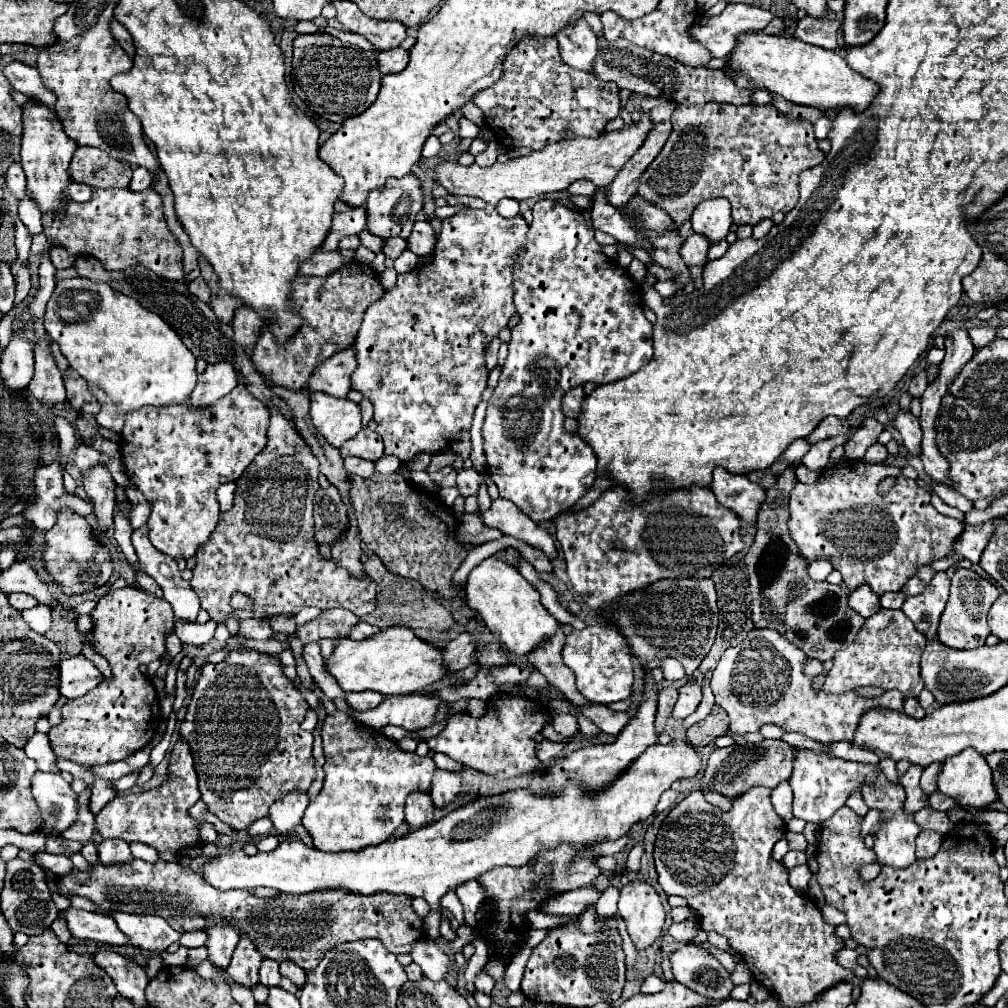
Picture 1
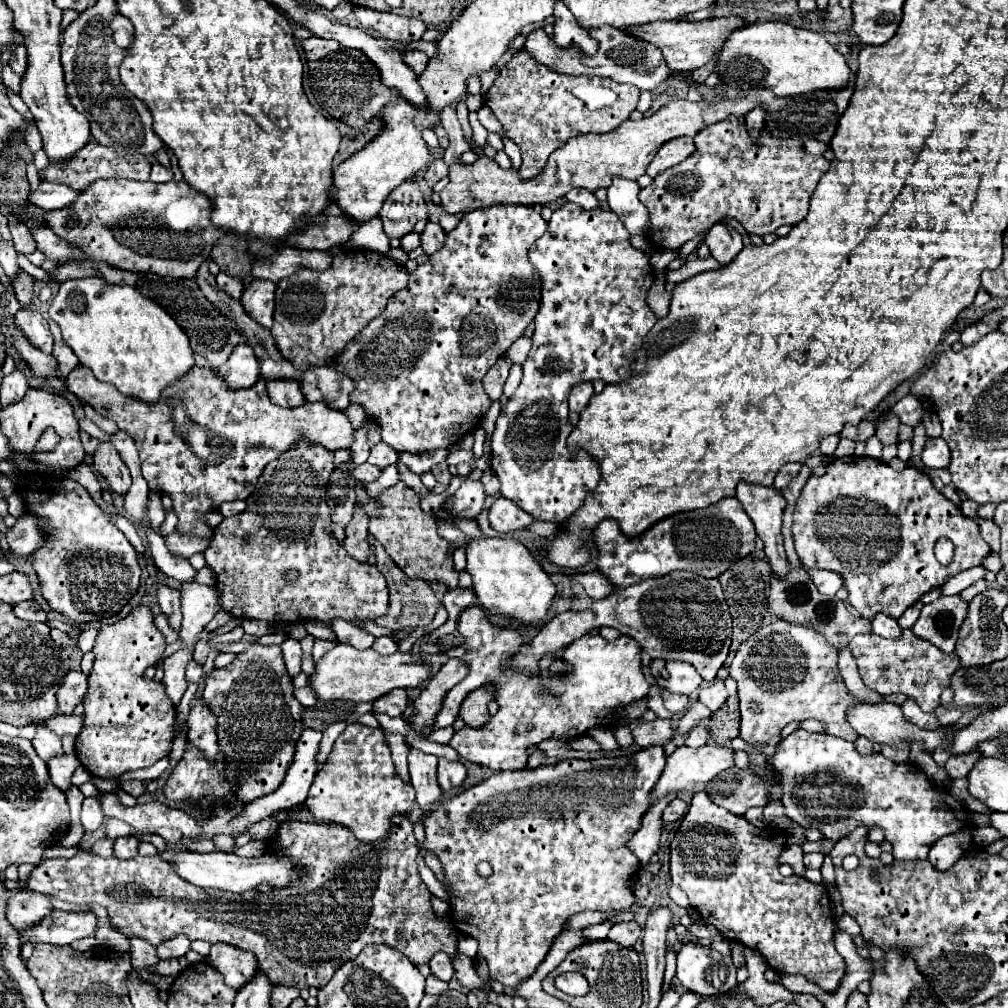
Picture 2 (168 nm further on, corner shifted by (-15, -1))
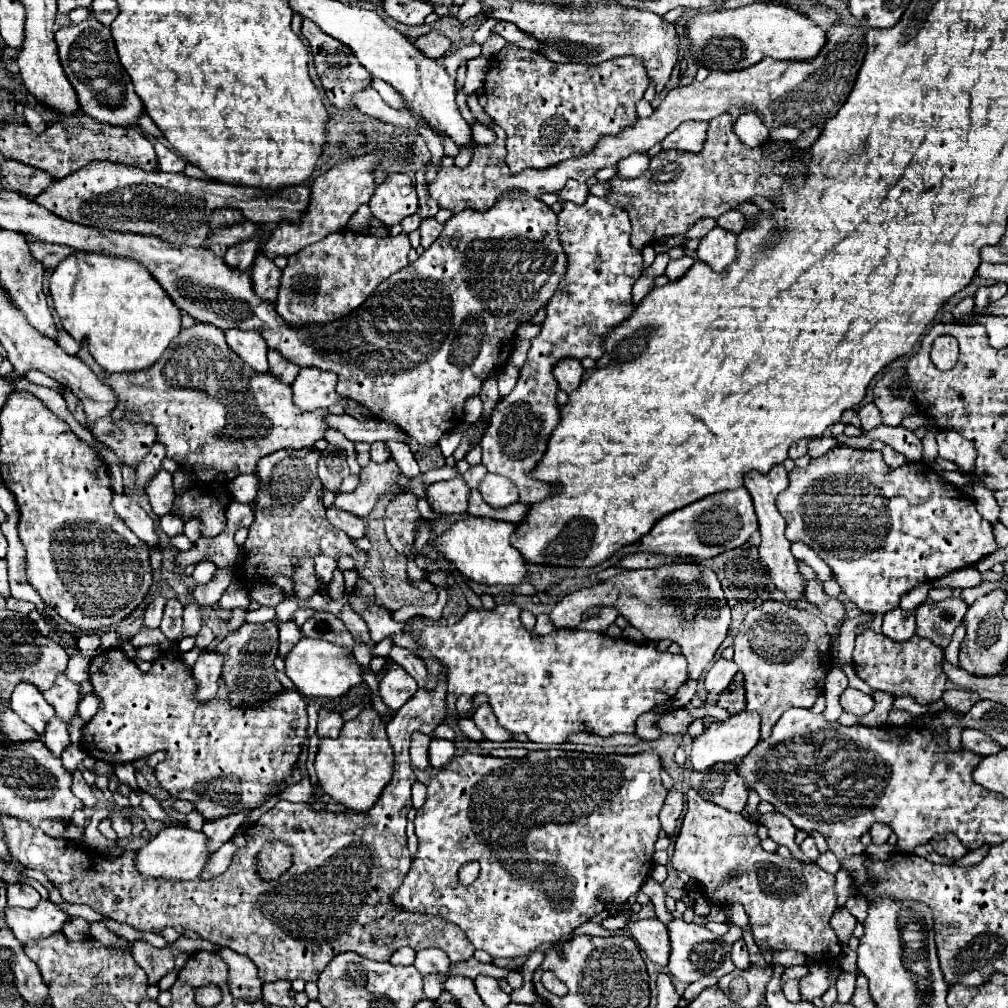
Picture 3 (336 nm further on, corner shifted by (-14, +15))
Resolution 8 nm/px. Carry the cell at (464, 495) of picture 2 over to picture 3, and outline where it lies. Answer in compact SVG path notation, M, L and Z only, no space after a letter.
M456 474L452 480L430 484L426 490L428 502L444 514L464 514L468 510L468 494L470 488L462 474Z

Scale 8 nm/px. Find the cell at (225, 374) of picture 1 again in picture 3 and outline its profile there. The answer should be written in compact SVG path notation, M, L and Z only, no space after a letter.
M226 330L226 342L234 354L238 354L250 368L256 372L266 372L268 362L266 362L266 352L268 346L264 338L256 330Z

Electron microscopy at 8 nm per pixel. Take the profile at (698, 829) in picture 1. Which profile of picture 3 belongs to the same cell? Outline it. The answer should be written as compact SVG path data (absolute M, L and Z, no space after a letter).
M690 788L688 790L688 810L682 820L680 832L676 836L676 846L672 854L672 866L676 870L686 870L690 878L698 882L698 888L704 898L708 898L716 906L730 906L740 902L750 918L752 934L760 950L780 950L780 948L794 948L804 952L806 958L832 964L840 958L842 946L836 932L830 928L830 918L836 906L836 892L834 892L834 876L824 872L818 864L798 862L796 858L780 858L778 854L770 854L760 846L758 838L758 822L746 820L742 814L726 812Z

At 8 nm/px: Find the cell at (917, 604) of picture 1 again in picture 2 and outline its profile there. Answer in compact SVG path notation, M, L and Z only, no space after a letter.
M941 596L931 604L925 604L917 624L911 628L915 636L935 644L941 652L955 650L959 626L967 616L969 604L959 596Z

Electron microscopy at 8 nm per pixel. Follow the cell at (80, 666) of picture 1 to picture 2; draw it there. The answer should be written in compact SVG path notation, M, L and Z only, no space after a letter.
M69 672L57 690L57 714L73 714L73 708L83 702L87 692L87 676L83 672Z

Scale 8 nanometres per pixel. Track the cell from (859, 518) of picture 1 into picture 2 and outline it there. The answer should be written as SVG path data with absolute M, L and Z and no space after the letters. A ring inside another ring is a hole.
M865 456L835 458L827 464L827 472L823 476L811 476L807 480L795 502L791 534L803 568L825 568L837 572L847 588L847 602L865 620L873 620L879 612L891 618L901 618L901 614L925 592L943 586L951 576L963 570L981 566L985 556L991 552L989 544L981 538L979 524L973 518L967 518L951 500L937 492L927 474L911 466L895 472L889 464ZM941 536L955 544L955 556L947 566L939 564L933 554L935 542Z

